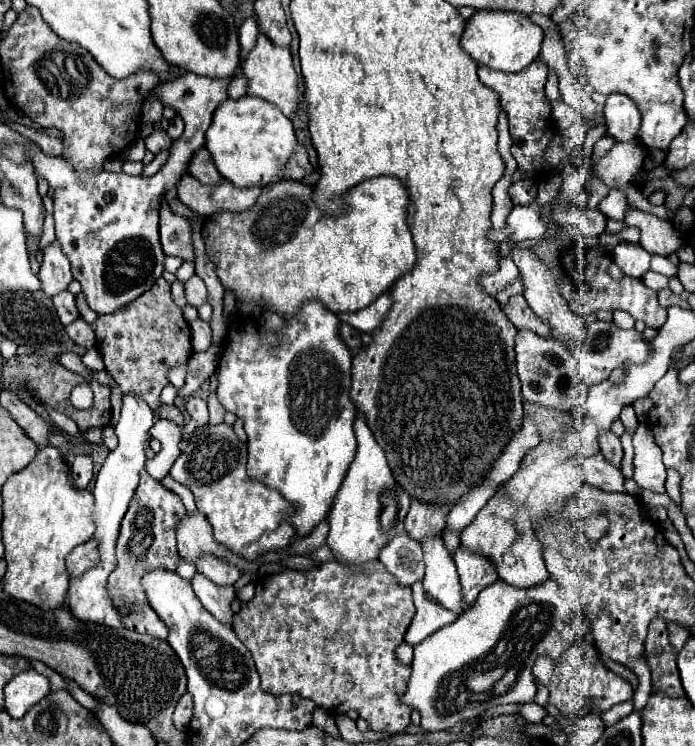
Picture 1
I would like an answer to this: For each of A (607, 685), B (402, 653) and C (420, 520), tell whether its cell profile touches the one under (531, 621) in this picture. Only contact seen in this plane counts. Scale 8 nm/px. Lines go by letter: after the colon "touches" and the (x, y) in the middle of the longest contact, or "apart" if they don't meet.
A: touches (550, 659)
B: touches (413, 656)
C: apart

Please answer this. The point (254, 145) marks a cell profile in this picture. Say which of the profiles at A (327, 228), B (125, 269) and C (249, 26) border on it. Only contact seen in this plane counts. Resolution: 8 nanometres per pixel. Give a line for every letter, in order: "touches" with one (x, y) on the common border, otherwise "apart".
A: touches (273, 183)
B: touches (211, 120)
C: apart

